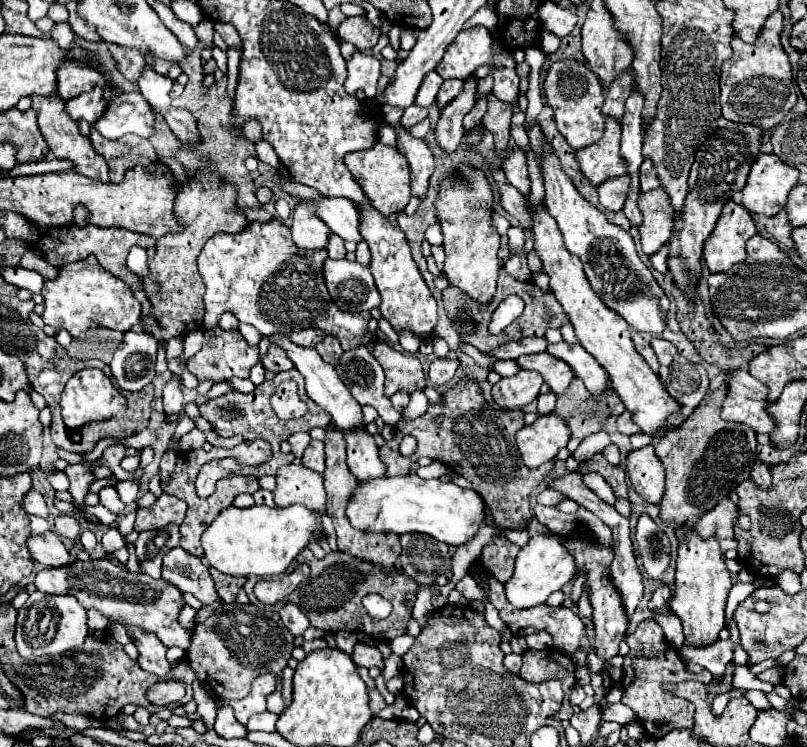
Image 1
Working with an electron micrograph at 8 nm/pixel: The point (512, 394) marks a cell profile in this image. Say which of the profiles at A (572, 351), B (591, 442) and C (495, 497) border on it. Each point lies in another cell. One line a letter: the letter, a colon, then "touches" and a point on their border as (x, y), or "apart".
A: apart
B: apart
C: touches (509, 409)

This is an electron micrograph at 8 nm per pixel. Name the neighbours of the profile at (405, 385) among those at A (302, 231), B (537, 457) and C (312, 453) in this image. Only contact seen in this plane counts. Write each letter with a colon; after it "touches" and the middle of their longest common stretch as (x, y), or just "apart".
A: touches (302, 248)
B: apart
C: apart

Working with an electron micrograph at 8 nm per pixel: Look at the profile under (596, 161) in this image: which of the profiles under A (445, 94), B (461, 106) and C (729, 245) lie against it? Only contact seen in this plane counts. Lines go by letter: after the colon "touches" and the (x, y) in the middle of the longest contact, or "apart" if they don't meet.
A: apart
B: apart
C: apart

